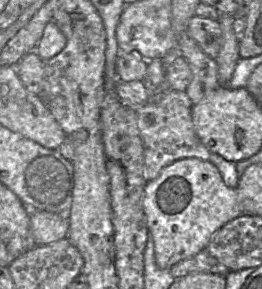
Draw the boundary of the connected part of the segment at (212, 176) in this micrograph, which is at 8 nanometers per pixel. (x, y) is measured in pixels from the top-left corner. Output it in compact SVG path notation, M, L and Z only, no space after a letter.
M197 158L177 160L163 167L156 179L146 183L142 207L160 269L170 269L204 250L222 226L243 215L236 188L225 185L218 169L209 160Z

